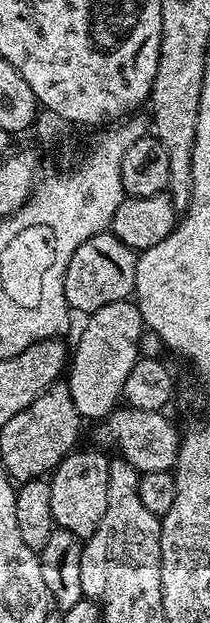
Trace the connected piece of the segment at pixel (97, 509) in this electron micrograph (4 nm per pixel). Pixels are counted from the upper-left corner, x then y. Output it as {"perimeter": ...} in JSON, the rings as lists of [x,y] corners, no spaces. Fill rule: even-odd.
{"perimeter":[[[79,447],[68,453],[55,466],[49,477],[51,482],[49,503],[55,524],[58,528],[69,531],[74,537],[80,539],[91,537],[93,531],[97,531],[97,523],[101,523],[101,515],[105,515],[107,496],[109,495],[111,461],[106,452],[95,447],[90,448]]]}

